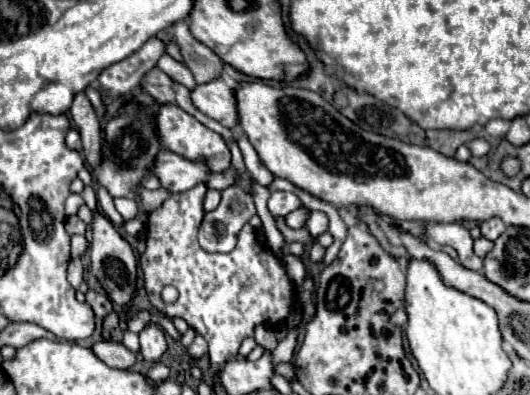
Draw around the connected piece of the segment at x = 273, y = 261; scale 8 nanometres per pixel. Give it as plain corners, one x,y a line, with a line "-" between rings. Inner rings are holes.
200,182
188,192
170,194
170,198
160,208
150,212
148,224
146,224
146,230
148,230
146,252
140,258
140,266
144,272
144,288
148,292
150,304
168,318
174,318
174,316
184,318
198,334
204,336
204,340
208,342
212,372
216,374
218,368
222,368
226,360
232,360
238,356
238,348
242,340
248,336
254,336
256,324
278,326
286,320
290,312
290,304
294,302
294,286
286,276
282,260
278,260
270,248
264,250
264,246
256,238
256,230
250,224
242,228
242,232
238,234
238,244
230,254
206,252
204,248
200,248
196,236
198,236
198,228
204,216
204,208
202,208
204,194
206,194
206,184
-
166,284
172,284
178,288
180,298
176,300
176,304
162,302
160,292

